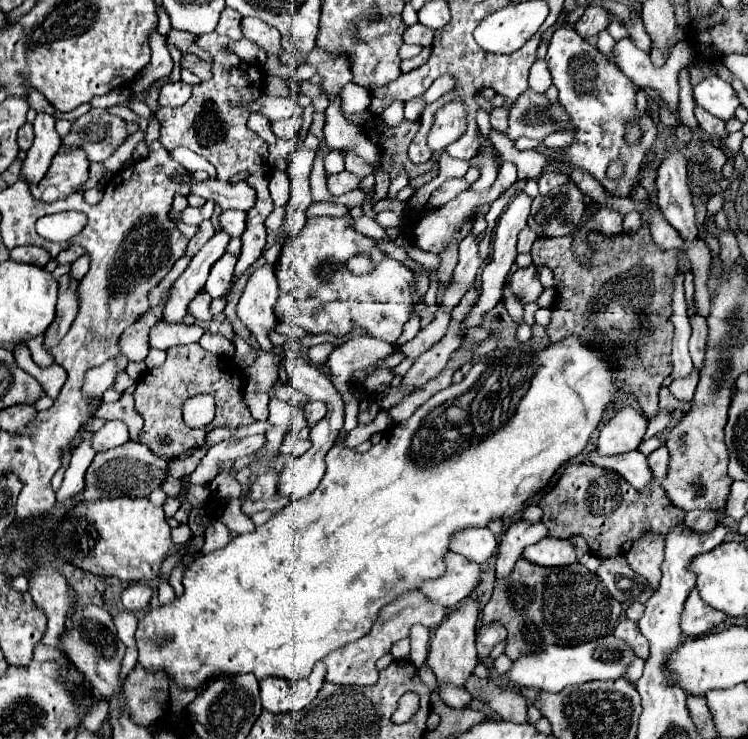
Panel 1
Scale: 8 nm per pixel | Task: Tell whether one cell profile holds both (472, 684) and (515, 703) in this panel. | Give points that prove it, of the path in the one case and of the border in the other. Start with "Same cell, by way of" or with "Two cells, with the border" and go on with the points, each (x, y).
Same cell, by way of (494, 696)

